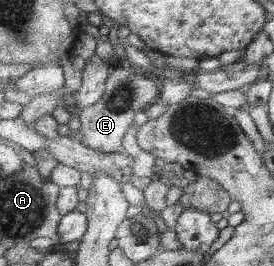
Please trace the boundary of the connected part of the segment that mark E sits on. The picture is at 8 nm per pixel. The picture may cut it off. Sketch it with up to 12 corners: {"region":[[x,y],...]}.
{"region":[[116,63],[104,96],[78,109],[81,143],[123,150],[136,112],[160,100],[157,77]]}

